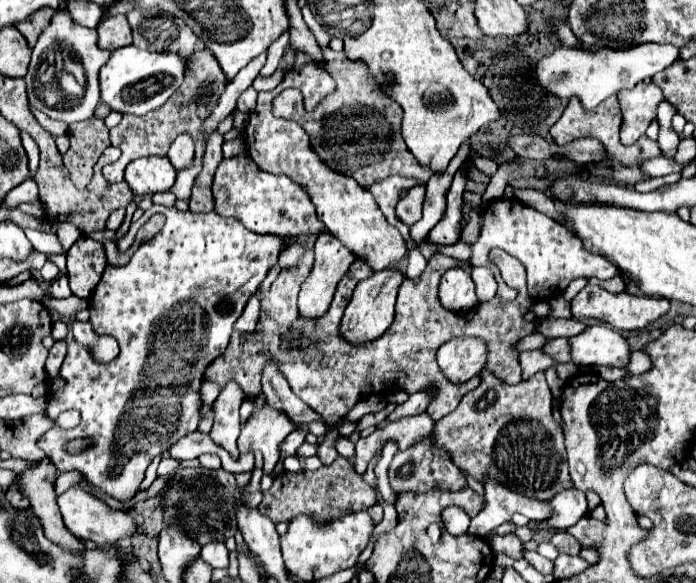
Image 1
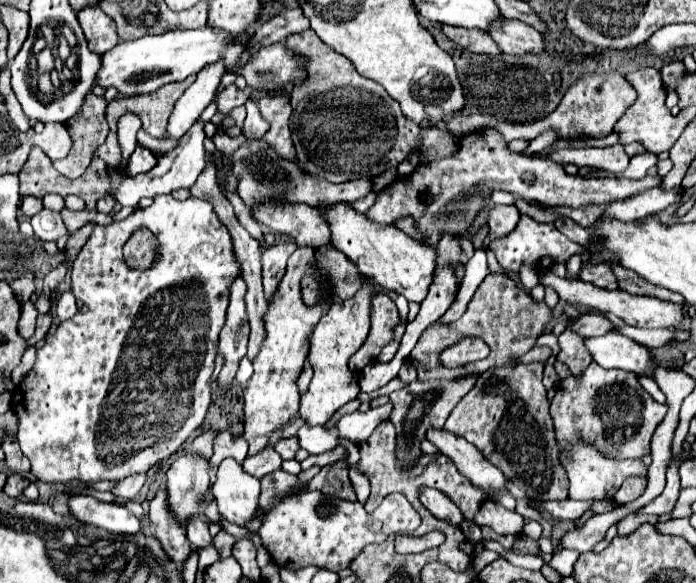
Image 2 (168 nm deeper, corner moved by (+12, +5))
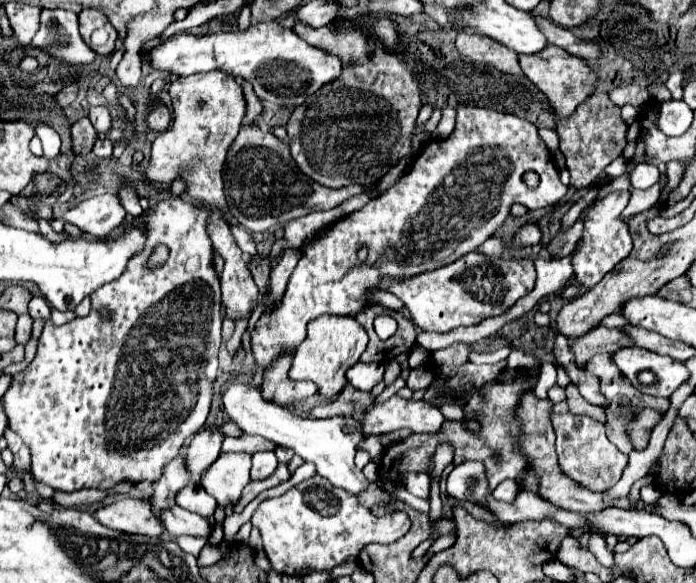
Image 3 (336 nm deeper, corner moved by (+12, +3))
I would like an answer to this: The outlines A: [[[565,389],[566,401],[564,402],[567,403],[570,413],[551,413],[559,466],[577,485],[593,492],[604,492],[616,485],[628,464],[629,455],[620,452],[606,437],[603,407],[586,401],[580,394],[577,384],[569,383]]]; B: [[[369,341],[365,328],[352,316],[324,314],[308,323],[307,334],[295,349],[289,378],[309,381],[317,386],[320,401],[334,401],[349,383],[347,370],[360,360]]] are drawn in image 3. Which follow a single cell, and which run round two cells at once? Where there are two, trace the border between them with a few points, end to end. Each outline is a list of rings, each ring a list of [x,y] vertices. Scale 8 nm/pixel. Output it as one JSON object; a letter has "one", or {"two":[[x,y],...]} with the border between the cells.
{"A":{"two":[[570,413],[590,415],[603,423]]},"B":"one"}

